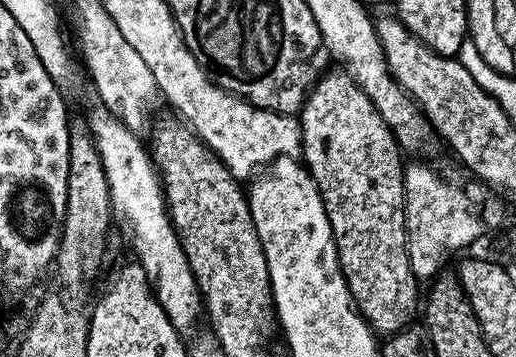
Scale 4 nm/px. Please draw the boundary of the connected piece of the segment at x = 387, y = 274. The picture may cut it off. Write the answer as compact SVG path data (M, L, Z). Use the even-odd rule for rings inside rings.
M344 71L329 73L318 80L309 90L299 114L301 123L300 156L309 174L317 184L327 219L333 228L333 238L337 244L337 258L341 264L341 274L353 296L357 312L374 334L392 335L401 332L414 320L413 312L418 312L417 285L419 279L411 271L405 242L405 170L402 150L396 137L383 123L375 103L363 95L352 77Z

